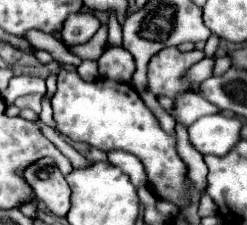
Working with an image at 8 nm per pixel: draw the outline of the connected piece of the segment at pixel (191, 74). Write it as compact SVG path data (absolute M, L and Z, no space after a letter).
M214 58L200 60L194 68L188 68L188 80L192 80L194 84L204 82L206 78L212 76L212 66L214 66Z

